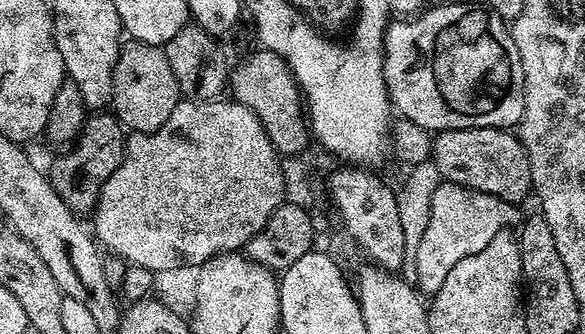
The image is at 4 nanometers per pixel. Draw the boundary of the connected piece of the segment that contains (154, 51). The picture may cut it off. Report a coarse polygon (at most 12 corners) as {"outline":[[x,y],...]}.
{"outline":[[121,42],[111,110],[149,135],[182,102],[163,47]]}

